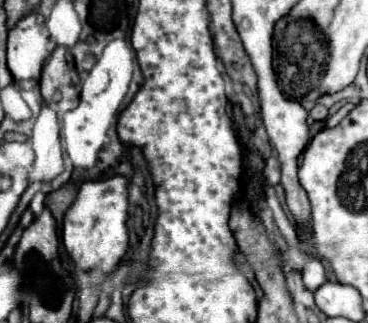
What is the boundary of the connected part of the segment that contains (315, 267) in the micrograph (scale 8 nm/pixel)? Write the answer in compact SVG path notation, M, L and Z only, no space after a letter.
M311 257L309 263L303 267L303 283L305 283L305 287L307 287L309 291L315 291L315 289L319 289L325 281L327 281L327 277L325 277L325 267L323 267L323 263L321 263L319 259Z

